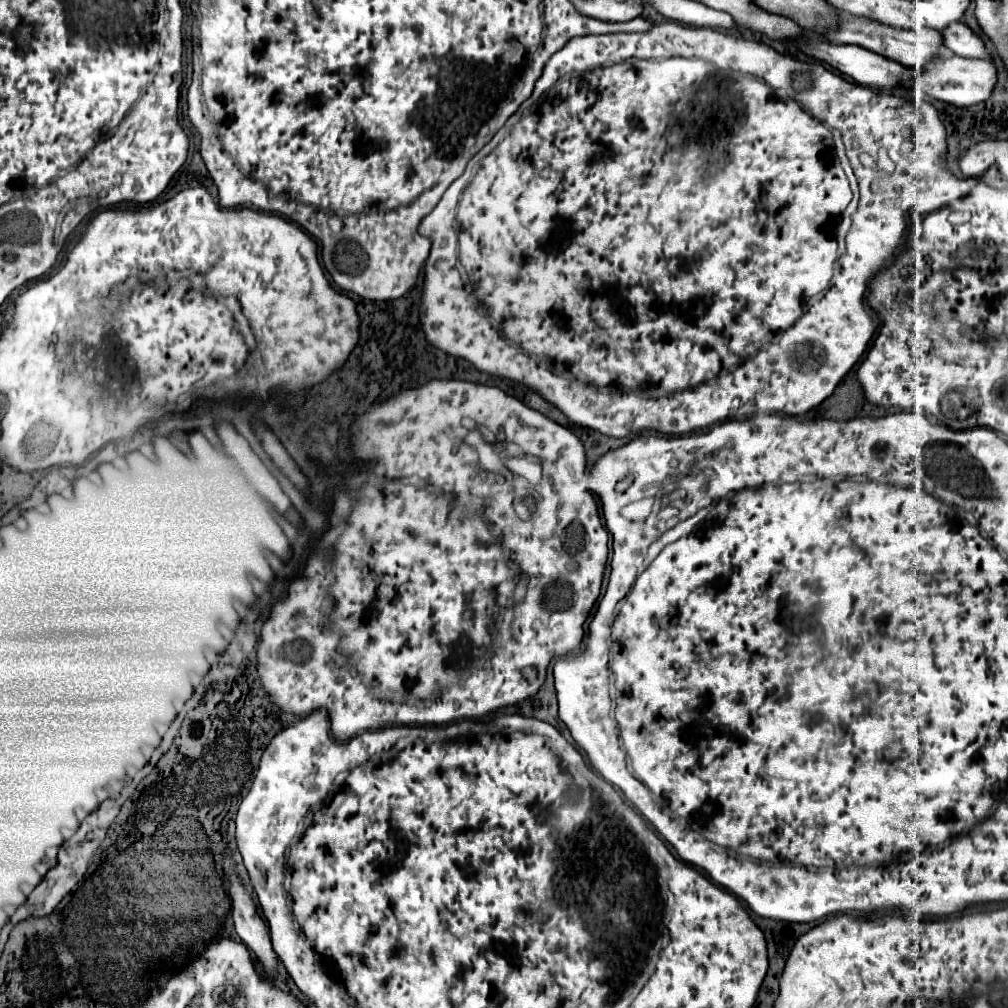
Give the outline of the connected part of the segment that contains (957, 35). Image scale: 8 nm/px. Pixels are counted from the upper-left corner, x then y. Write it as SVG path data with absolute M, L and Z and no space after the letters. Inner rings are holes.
M953 22L941 30L941 36L943 36L943 46L949 48L951 52L955 52L959 56L977 56L977 58L989 60L981 38L975 36L969 26L965 26L961 22Z

